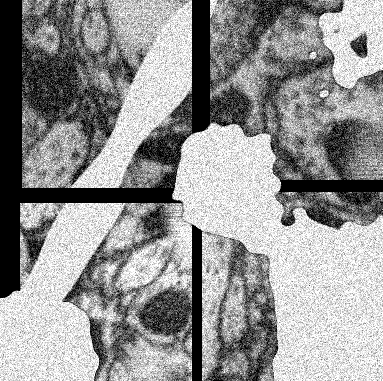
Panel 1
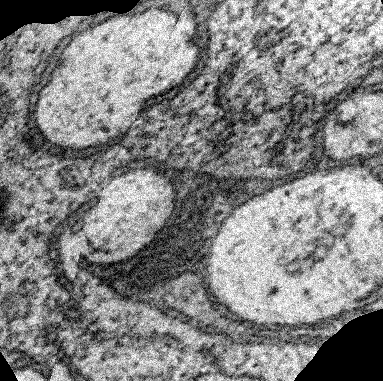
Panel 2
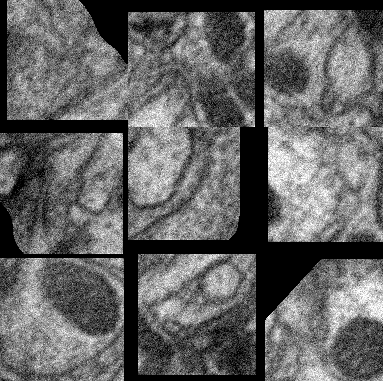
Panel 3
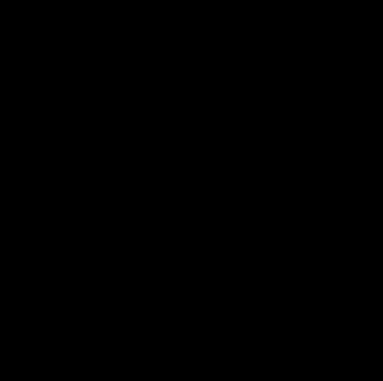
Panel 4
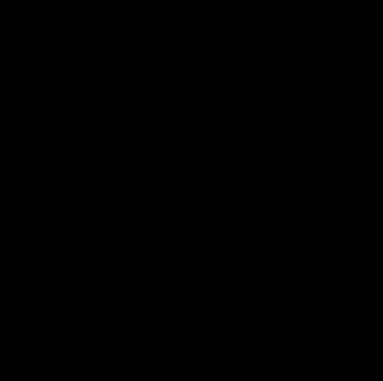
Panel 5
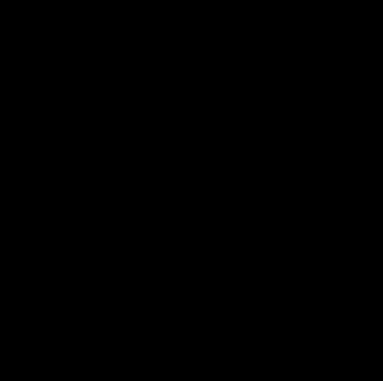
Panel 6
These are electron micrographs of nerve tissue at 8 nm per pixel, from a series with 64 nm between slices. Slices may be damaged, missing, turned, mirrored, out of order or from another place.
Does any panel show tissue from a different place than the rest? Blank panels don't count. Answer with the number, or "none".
2

